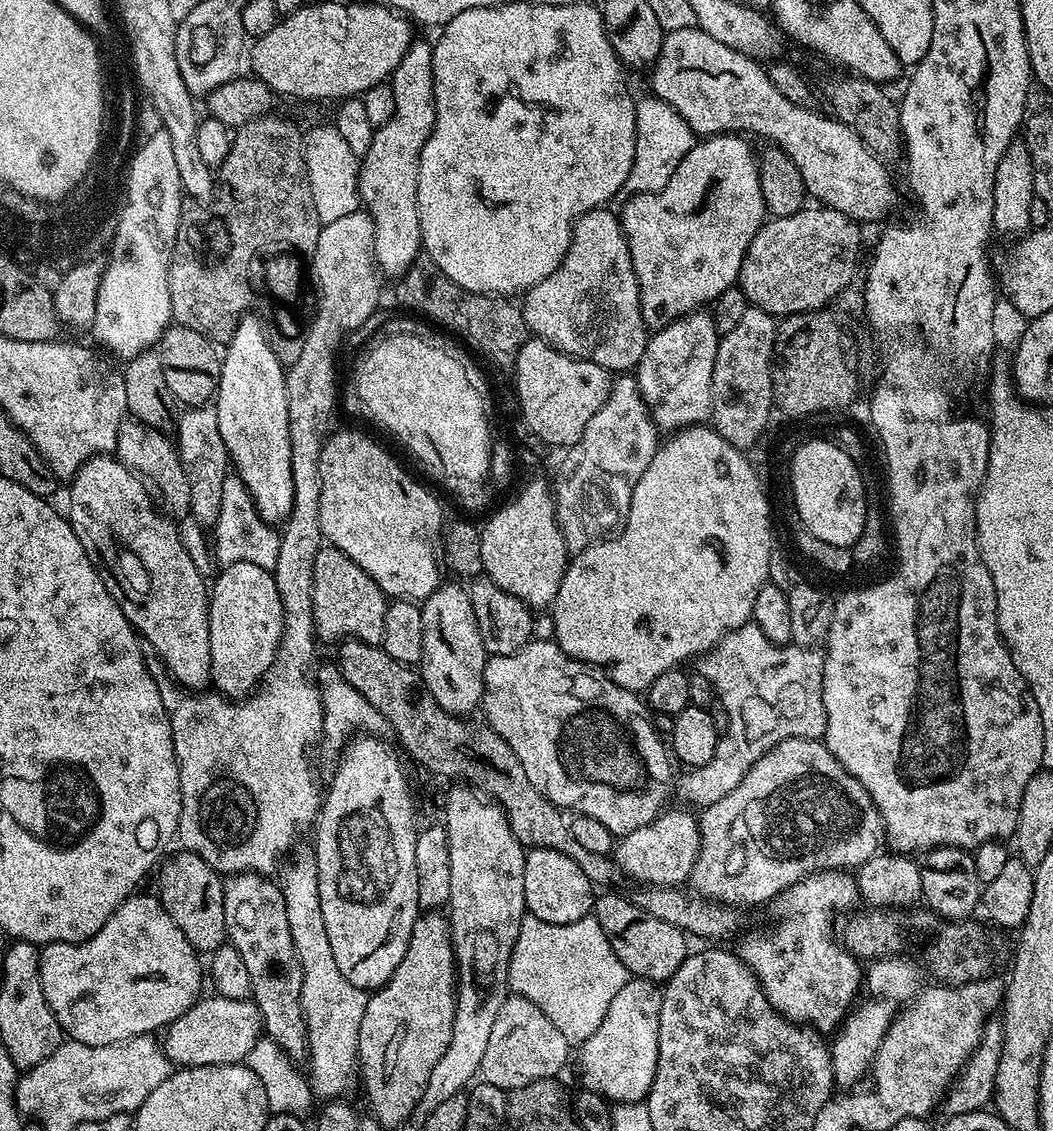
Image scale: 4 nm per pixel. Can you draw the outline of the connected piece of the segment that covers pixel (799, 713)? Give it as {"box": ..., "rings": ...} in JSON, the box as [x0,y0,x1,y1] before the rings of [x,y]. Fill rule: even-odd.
{"box":[678,622,826,810],"rings":[[[749,622],[733,628],[721,635],[720,640],[698,660],[698,671],[710,678],[710,686],[714,686],[717,701],[724,703],[724,712],[728,715],[727,732],[721,735],[718,746],[714,750],[714,758],[706,762],[706,766],[685,771],[685,776],[678,780],[678,796],[688,806],[703,810],[714,802],[726,798],[742,778],[774,746],[786,742],[790,738],[806,738],[814,740],[823,737],[826,730],[826,706],[822,698],[824,689],[824,658],[816,648],[802,648],[791,642],[775,644],[762,634],[755,622]]]}

